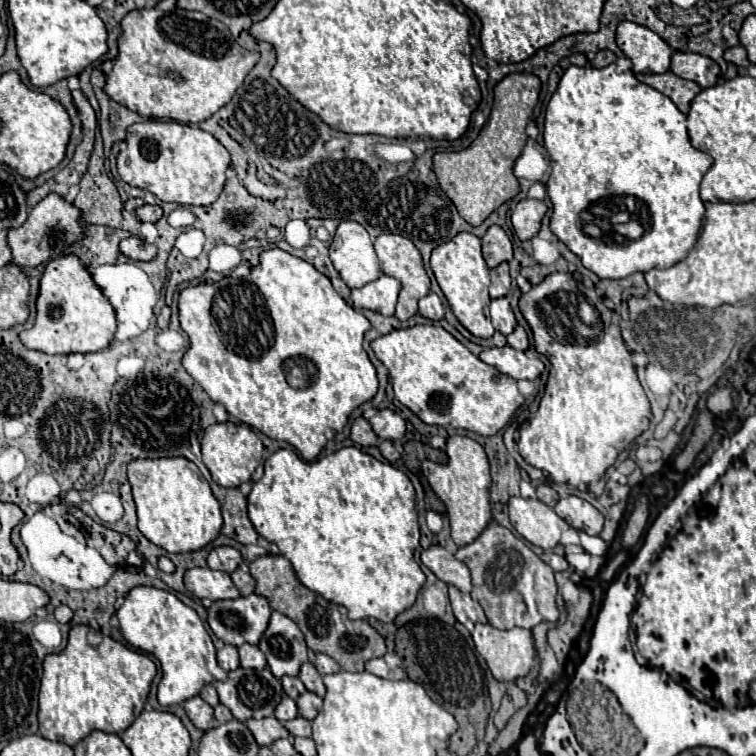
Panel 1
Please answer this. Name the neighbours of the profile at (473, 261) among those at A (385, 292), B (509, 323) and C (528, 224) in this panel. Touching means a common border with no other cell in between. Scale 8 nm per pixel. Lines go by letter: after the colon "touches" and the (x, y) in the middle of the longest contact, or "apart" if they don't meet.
A: apart
B: touches (490, 316)
C: apart

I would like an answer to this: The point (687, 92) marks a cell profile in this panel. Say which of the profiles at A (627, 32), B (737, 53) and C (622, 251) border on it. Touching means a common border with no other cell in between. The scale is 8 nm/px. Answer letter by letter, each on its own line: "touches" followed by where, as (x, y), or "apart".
A: touches (653, 73)
B: apart
C: touches (660, 92)

